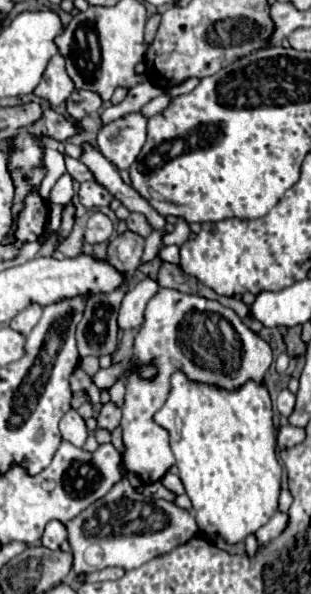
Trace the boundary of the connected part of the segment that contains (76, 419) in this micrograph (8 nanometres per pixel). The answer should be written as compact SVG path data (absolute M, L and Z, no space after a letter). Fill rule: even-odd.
M69 410L61 418L59 430L61 430L63 440L71 442L77 448L81 448L85 444L85 440L87 440L87 426L85 426L85 420L77 414L77 410Z

